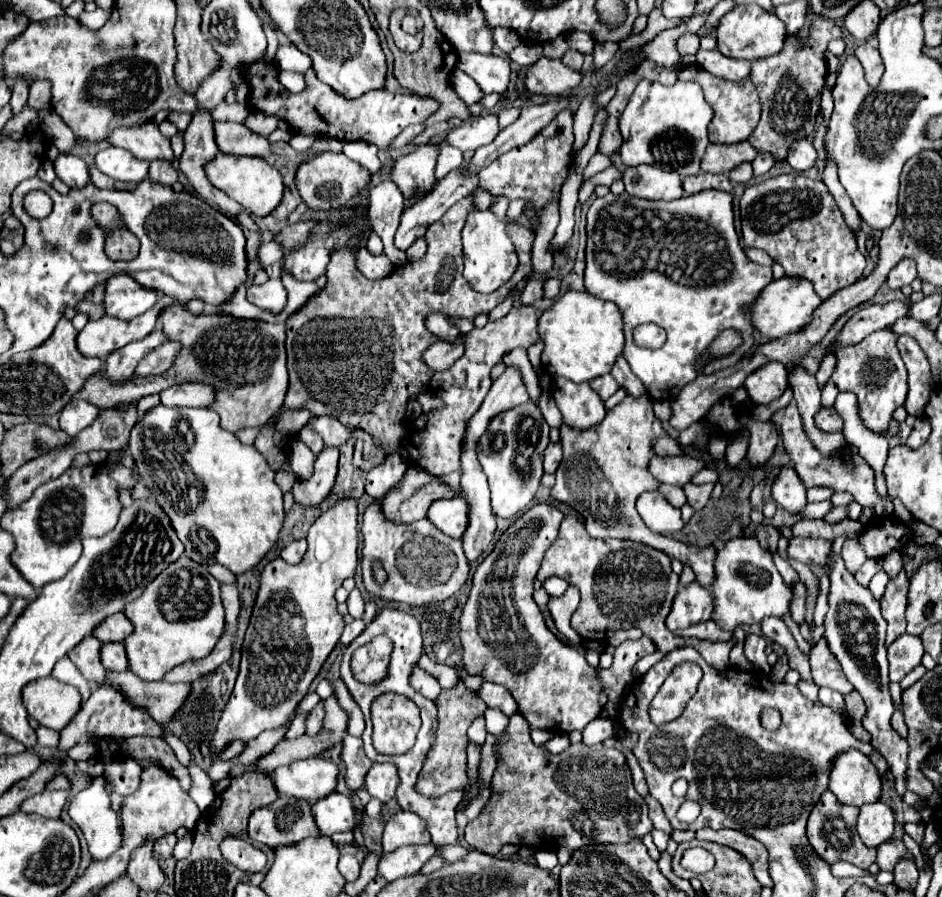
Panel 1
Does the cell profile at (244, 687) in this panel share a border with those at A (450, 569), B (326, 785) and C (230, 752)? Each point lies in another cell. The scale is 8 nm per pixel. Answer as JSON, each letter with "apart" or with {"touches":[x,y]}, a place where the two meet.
{"A":{"touches":[359,544]},"B":"apart","C":{"touches":[230,742]}}

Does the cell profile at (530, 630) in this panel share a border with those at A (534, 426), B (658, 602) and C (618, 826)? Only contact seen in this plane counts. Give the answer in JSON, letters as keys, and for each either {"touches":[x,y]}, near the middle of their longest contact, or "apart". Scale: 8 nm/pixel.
{"A":{"touches":[522,512]},"B":{"touches":[549,547]},"C":{"touches":[525,719]}}

